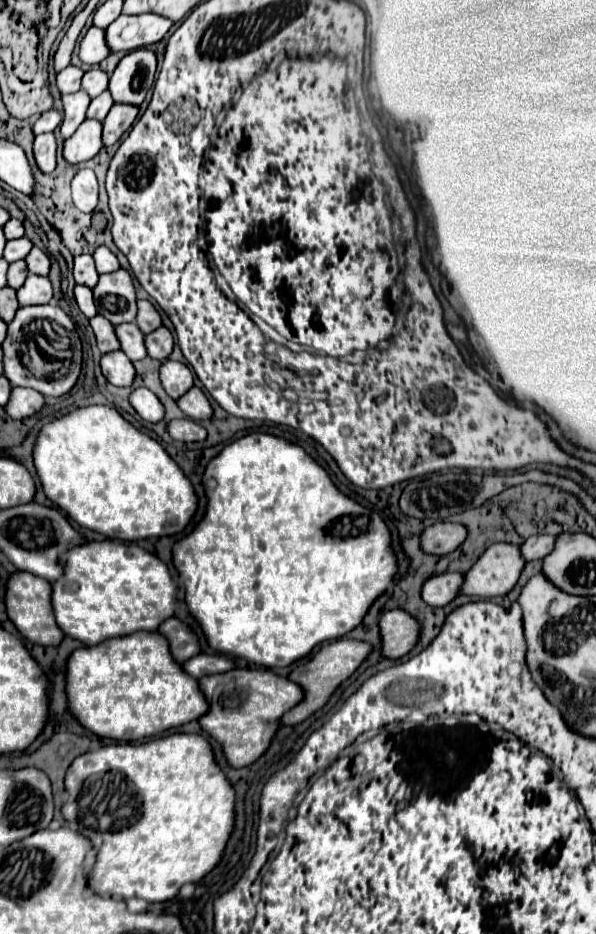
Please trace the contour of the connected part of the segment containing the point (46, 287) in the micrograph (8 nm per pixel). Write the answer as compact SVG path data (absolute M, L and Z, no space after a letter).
M27 275L25 283L17 289L19 305L43 305L49 303L53 297L53 289L47 277L41 275Z

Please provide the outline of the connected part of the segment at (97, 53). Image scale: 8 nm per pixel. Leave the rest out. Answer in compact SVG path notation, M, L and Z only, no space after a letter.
M87 29L87 33L79 41L79 59L87 65L95 65L101 63L107 55L107 45L103 45L103 29Z

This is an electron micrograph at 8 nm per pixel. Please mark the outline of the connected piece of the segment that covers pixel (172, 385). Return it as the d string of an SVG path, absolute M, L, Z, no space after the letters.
M163 361L161 369L159 369L159 379L161 385L165 389L165 393L171 399L179 399L187 389L193 387L193 373L187 365L179 363L179 361Z

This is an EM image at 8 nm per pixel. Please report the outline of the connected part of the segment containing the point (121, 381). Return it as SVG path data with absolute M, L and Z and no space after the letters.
M111 351L101 357L101 373L111 385L127 387L133 383L135 369L123 351Z

